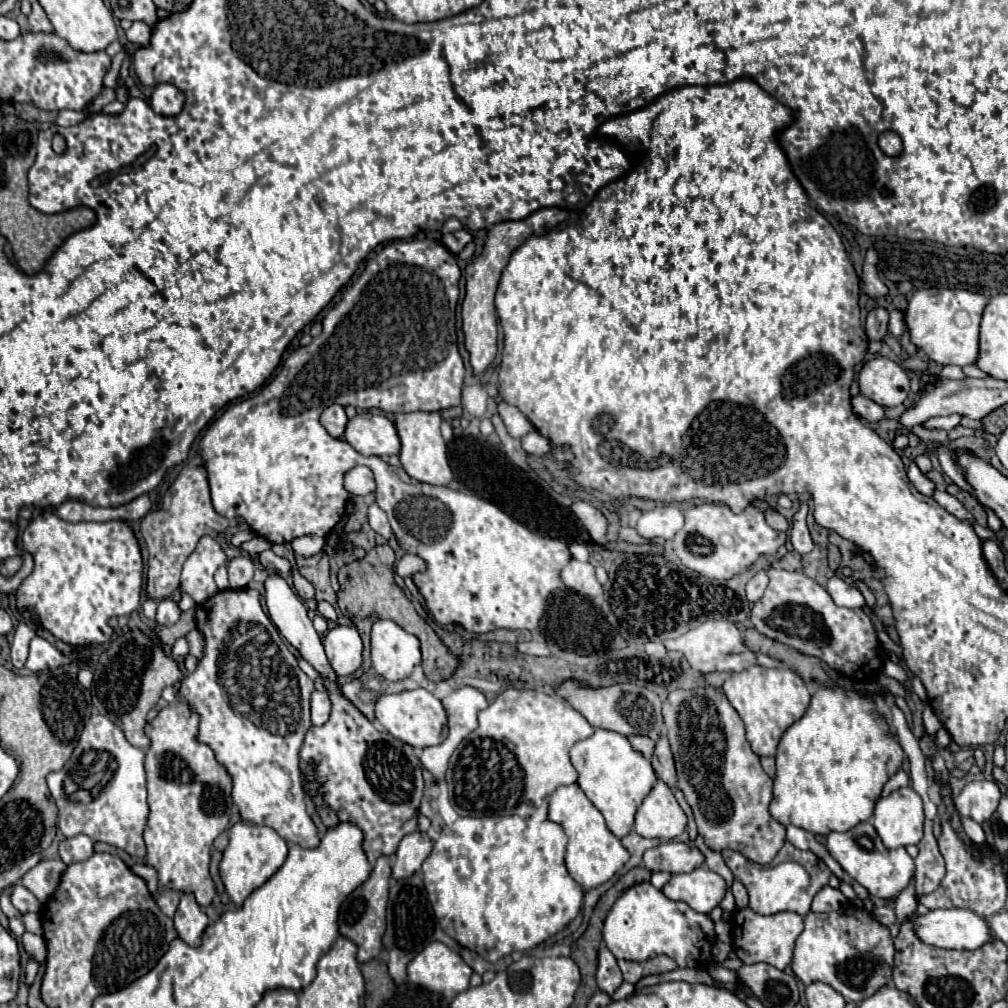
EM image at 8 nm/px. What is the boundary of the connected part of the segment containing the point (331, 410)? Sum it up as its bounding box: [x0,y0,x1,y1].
[319,404,347,438]

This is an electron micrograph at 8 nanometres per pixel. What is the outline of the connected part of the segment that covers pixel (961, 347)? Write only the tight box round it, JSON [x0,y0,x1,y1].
[907,290,987,364]

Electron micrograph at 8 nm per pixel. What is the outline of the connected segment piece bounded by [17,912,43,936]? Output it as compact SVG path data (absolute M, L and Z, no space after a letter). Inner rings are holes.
M25 912L23 916L17 916L17 918L23 920L23 926L25 926L27 932L37 934L37 936L43 934L43 930L41 930L41 922L39 922L39 914L35 914L35 912Z

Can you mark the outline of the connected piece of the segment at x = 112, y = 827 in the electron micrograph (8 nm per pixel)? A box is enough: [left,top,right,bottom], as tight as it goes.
[47,714,149,860]

